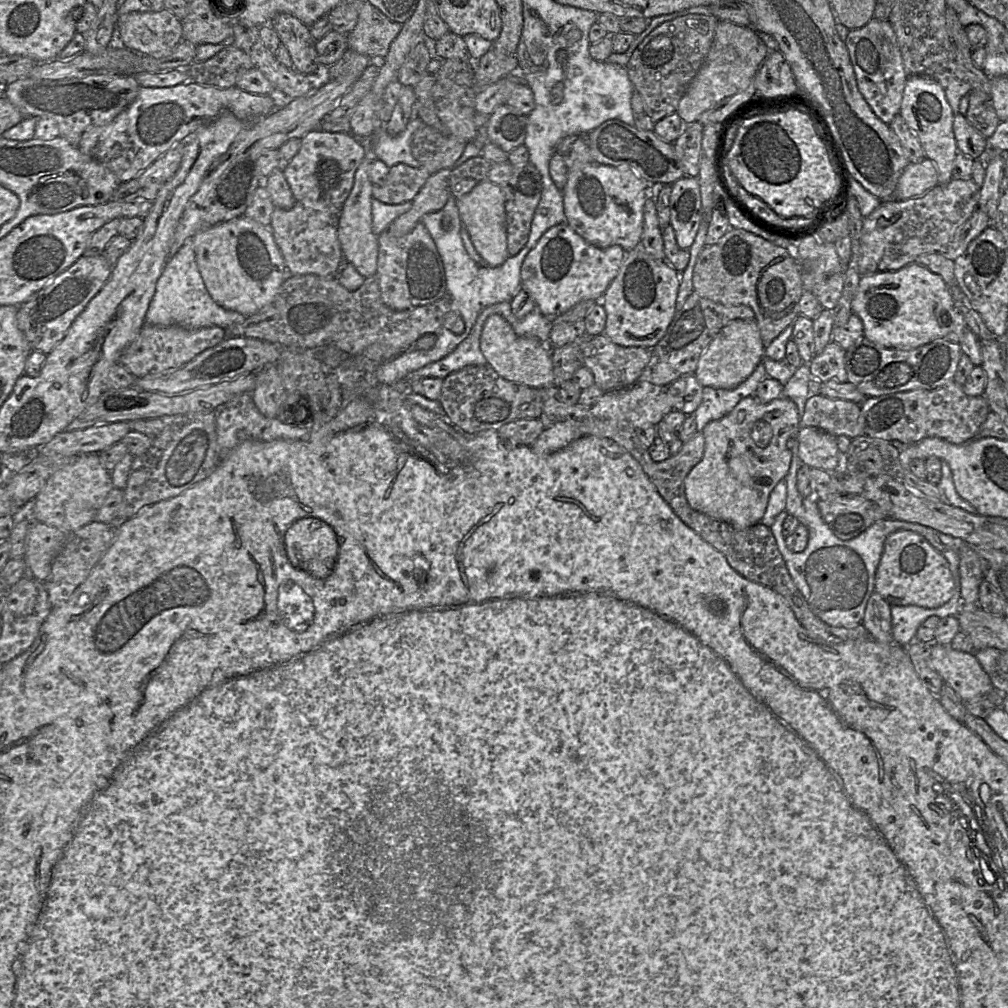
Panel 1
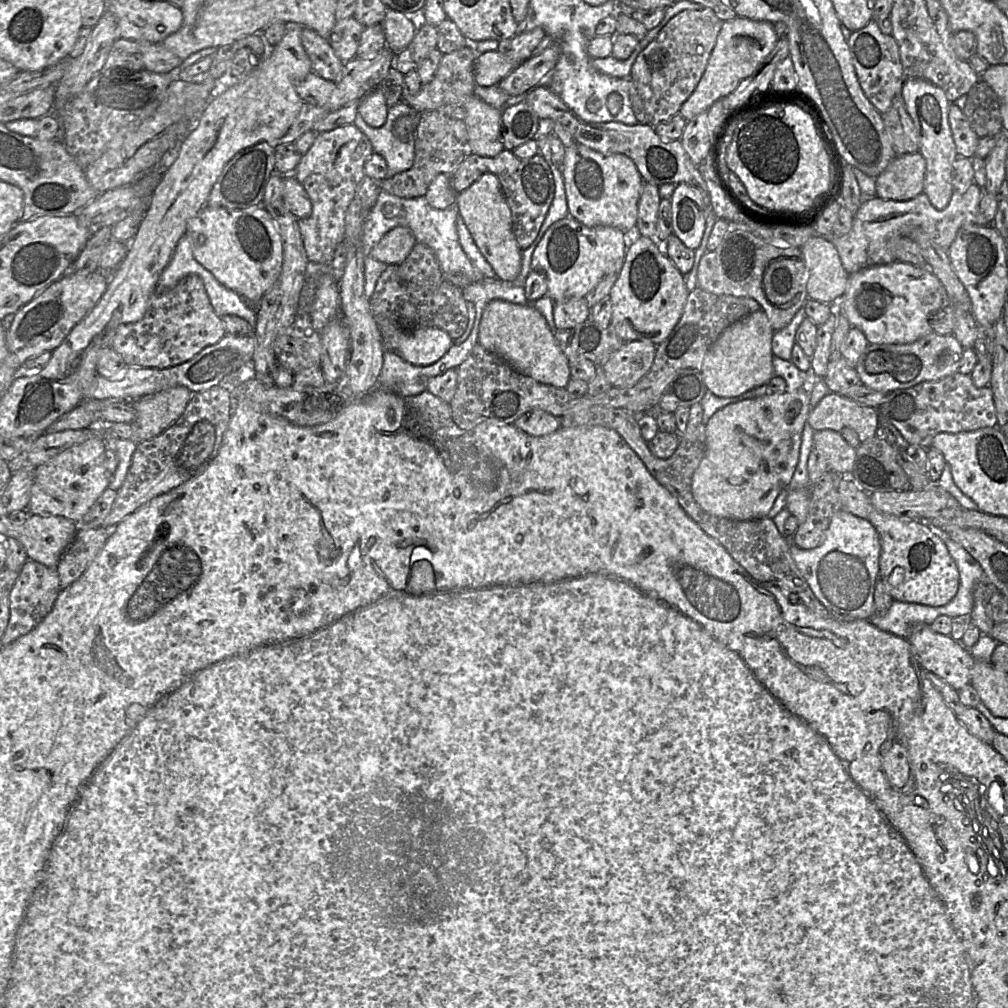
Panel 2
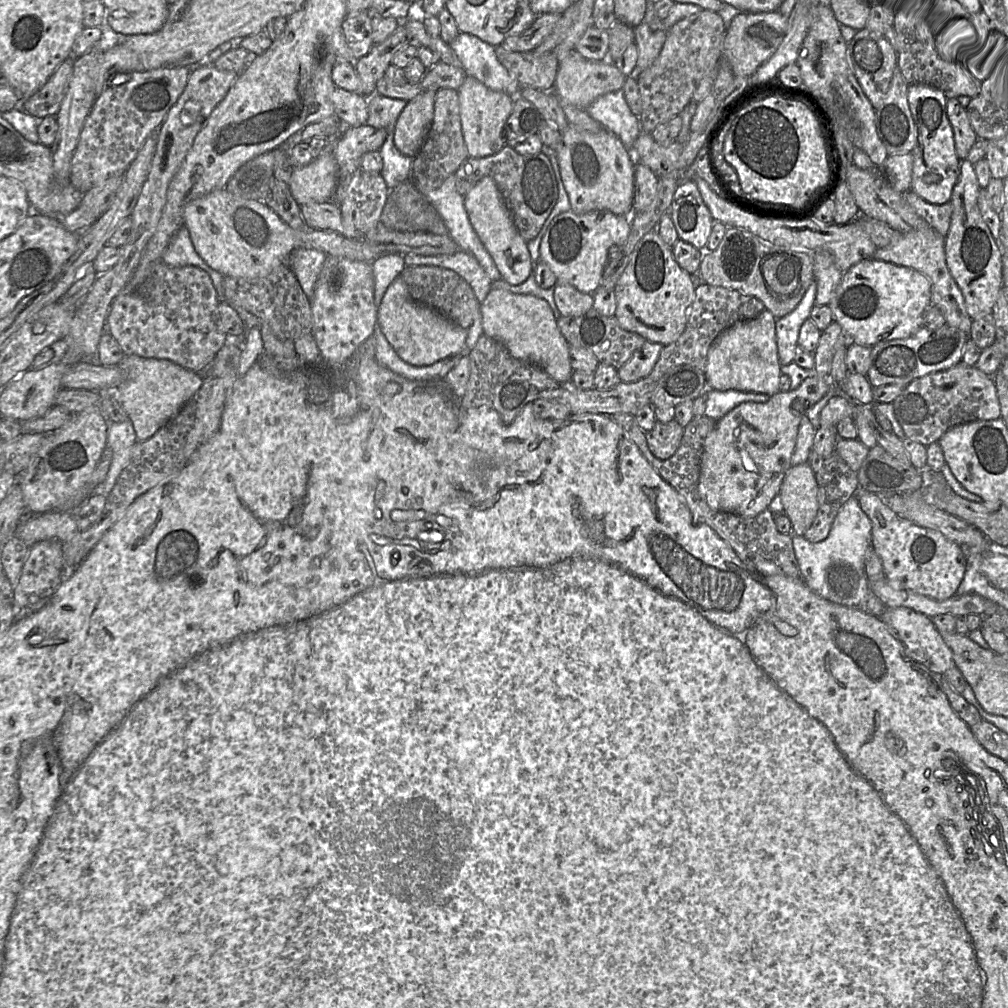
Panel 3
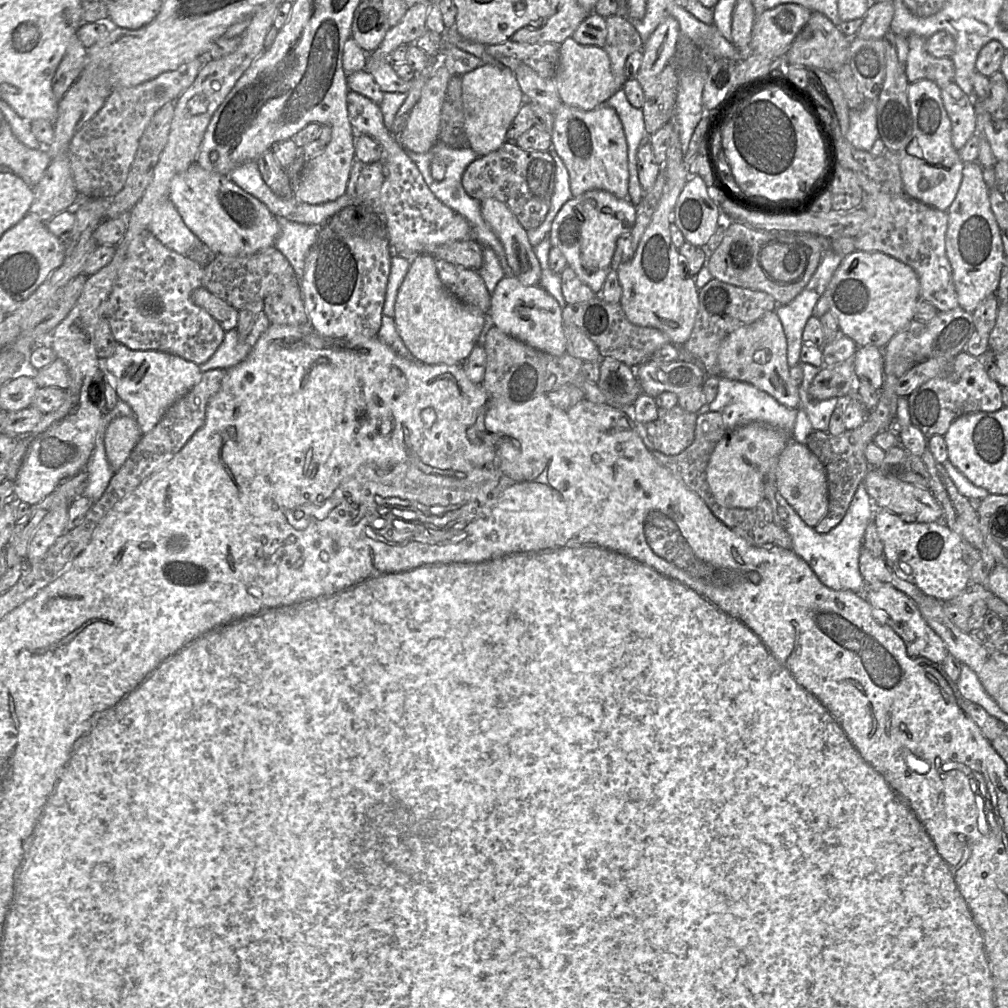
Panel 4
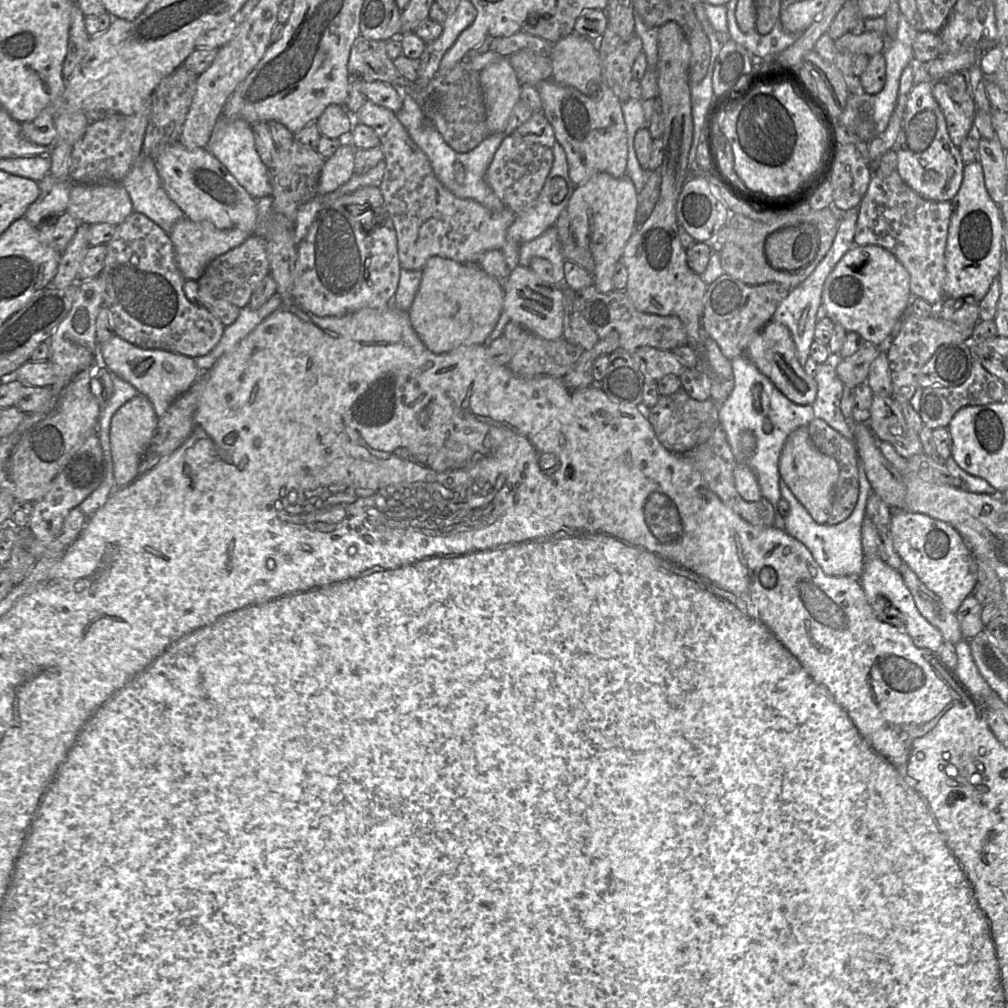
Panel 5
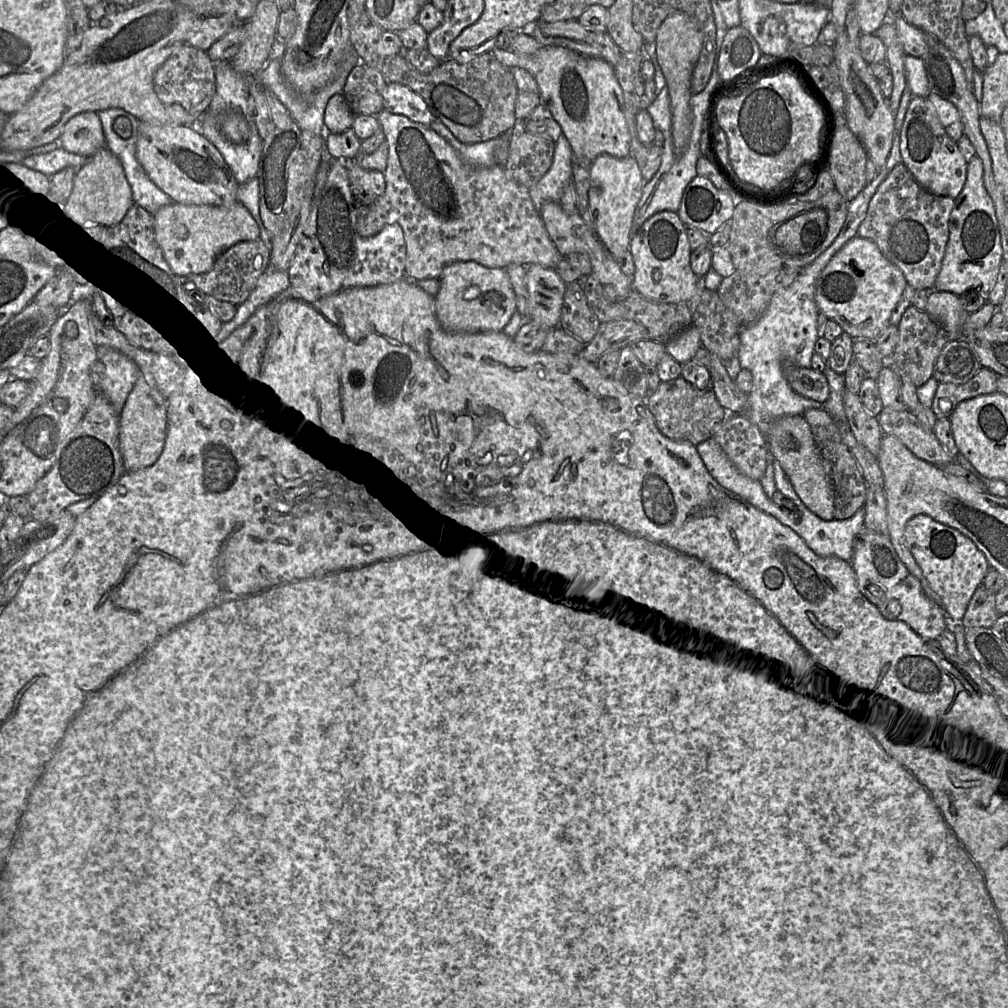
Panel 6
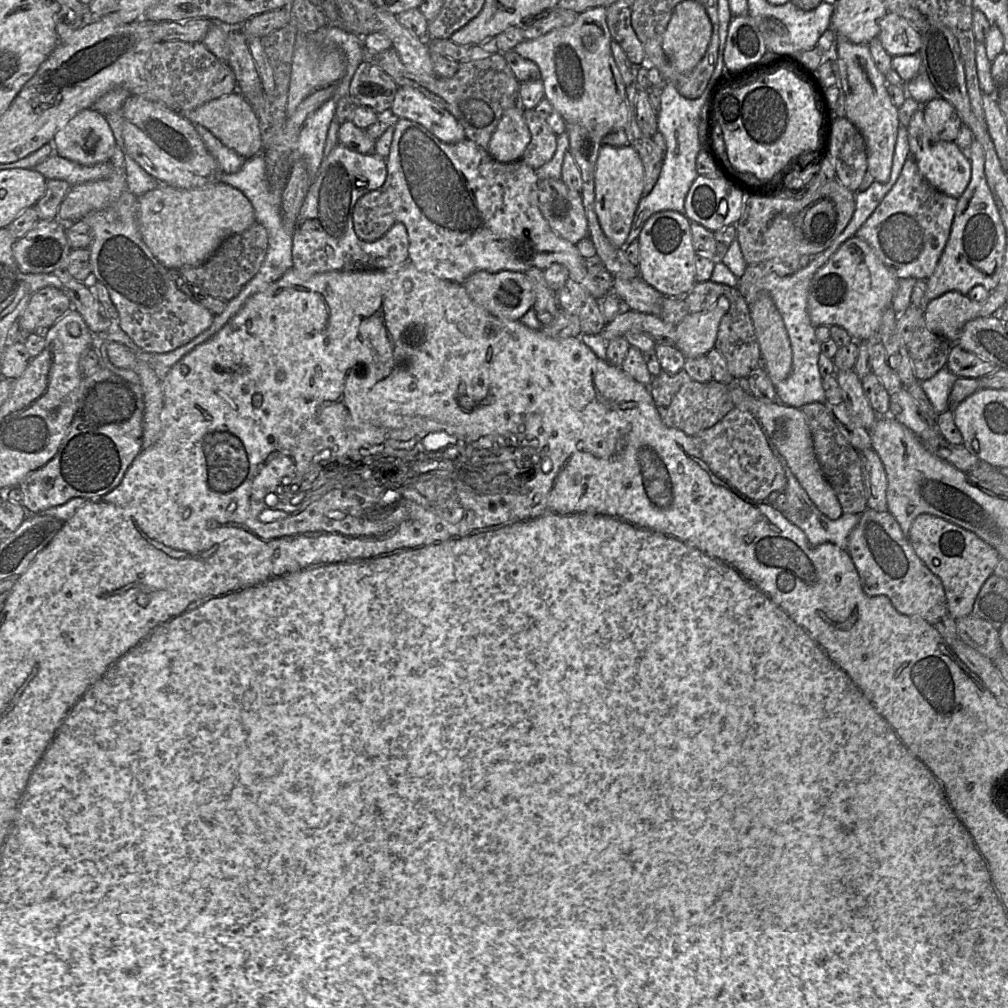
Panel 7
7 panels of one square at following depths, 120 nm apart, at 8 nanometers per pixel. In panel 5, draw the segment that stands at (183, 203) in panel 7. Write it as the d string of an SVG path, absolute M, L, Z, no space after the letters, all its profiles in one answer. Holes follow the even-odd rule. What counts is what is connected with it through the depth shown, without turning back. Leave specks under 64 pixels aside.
M186 217L179 221L169 233L175 251L178 269L185 280L197 281L208 265L217 257L244 243L251 233L239 229L221 230L211 222L194 222Z

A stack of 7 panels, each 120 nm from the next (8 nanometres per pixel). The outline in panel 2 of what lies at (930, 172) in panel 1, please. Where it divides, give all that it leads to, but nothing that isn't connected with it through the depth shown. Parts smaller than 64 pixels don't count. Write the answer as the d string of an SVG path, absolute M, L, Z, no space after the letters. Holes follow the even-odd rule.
M919 152L897 155L876 178L876 196L908 201L924 190L926 161Z

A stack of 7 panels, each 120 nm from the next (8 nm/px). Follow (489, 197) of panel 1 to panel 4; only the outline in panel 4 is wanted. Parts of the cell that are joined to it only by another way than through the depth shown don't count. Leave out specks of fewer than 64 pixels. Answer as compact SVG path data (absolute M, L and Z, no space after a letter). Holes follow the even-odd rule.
M494 198L480 201L481 215L500 240L511 275L523 285L538 285L541 266L529 242L527 231L506 204Z

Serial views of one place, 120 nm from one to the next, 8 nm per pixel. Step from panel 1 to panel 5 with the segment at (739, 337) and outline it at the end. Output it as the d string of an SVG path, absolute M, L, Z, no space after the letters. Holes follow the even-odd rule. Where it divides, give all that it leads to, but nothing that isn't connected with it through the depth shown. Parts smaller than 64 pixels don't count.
M771 320L751 340L744 354L767 376L773 384L792 402L799 405L813 404L817 397L818 385L814 376L807 374L799 363L795 343L789 329Z

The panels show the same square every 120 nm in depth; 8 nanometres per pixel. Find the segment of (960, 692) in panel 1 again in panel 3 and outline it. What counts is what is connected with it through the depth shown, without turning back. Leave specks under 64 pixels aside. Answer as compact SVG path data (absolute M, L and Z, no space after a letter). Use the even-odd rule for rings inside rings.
M887 607L880 618L897 632L904 645L905 655L909 659L940 675L944 675L947 670L955 666L952 651L929 617L906 607Z

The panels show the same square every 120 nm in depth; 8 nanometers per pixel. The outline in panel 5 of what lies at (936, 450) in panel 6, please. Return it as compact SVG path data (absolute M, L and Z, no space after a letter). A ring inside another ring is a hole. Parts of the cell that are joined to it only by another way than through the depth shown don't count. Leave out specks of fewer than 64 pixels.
M873 394L870 414L868 425L878 441L890 443L906 459L923 453L919 433L906 424L900 403Z

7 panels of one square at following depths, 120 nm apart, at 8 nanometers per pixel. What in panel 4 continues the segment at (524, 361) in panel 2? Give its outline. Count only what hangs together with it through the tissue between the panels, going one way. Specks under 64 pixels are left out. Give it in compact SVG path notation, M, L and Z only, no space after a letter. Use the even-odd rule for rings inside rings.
M512 275L505 276L491 294L489 315L494 327L525 344L553 356L566 353L562 309L539 285L525 286Z

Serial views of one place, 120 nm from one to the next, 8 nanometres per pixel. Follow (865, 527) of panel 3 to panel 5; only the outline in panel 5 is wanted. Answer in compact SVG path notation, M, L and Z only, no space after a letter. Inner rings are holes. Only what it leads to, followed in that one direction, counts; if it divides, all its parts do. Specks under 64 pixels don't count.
M864 467L857 468L859 483L857 502L849 517L835 525L816 523L787 484L780 478L779 488L789 505L788 514L784 517L784 531L803 543L811 553L815 562L823 572L829 576L856 577L858 579L863 568L864 554L861 546L861 528L871 487L866 477Z

